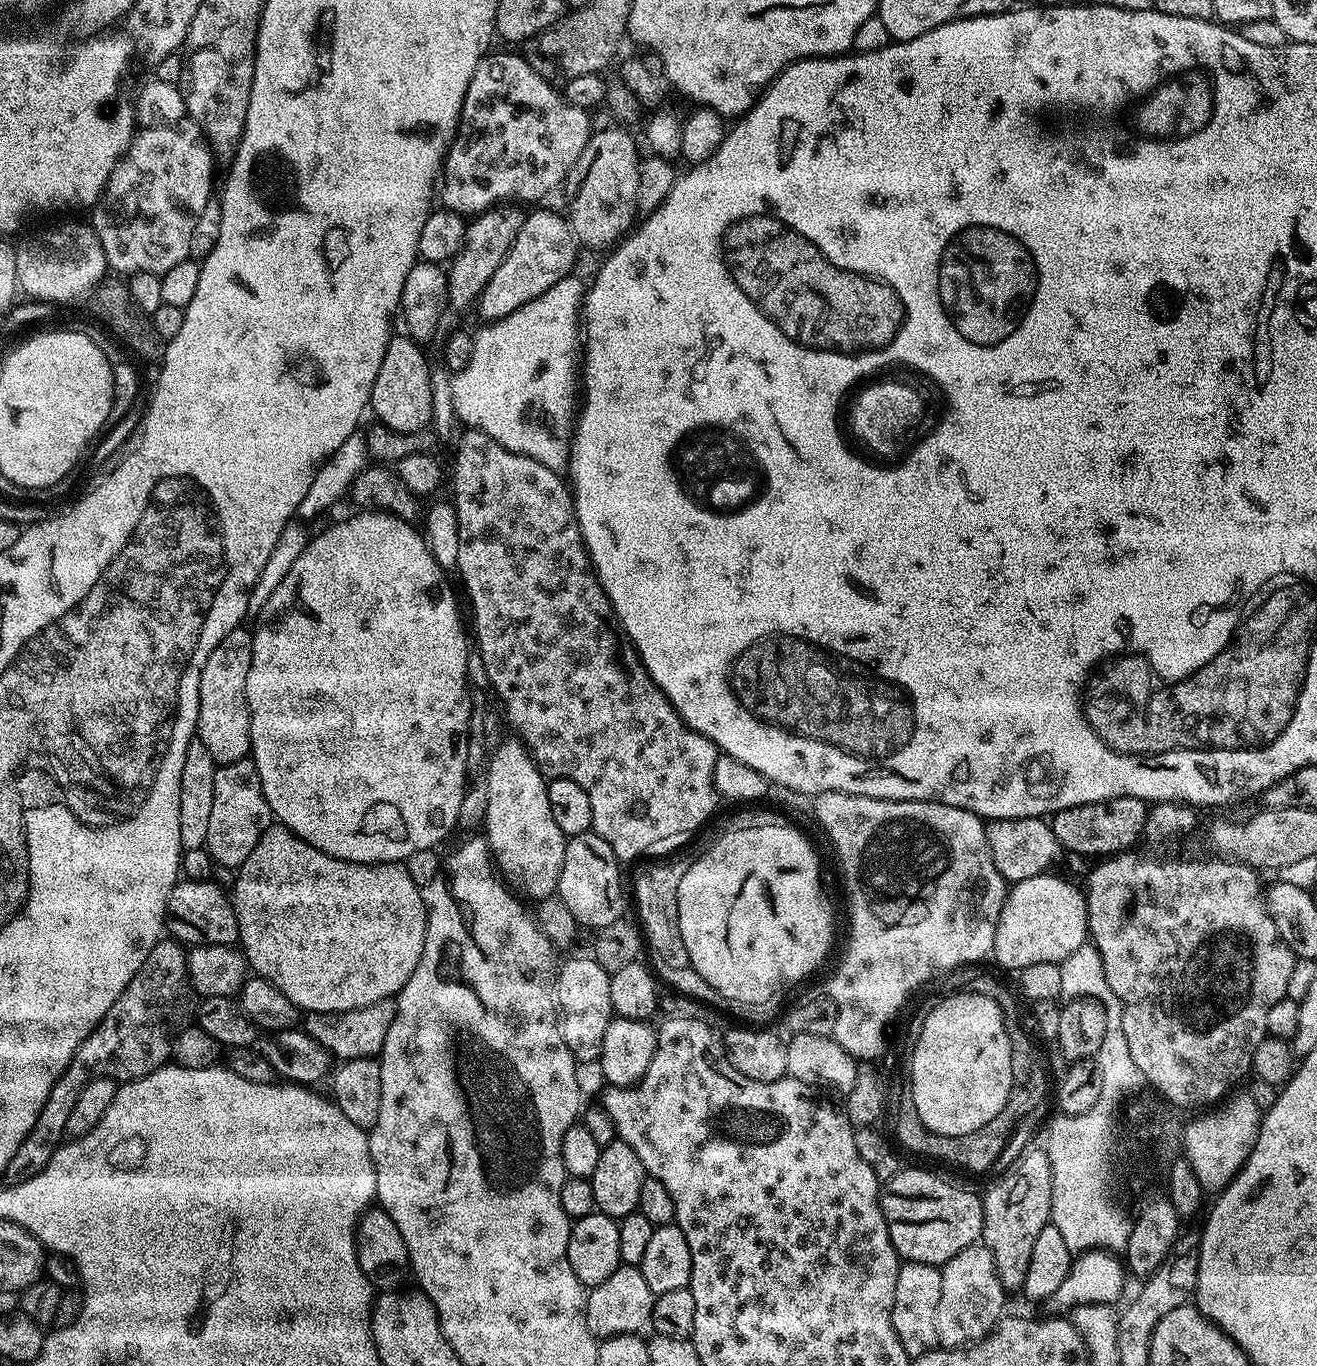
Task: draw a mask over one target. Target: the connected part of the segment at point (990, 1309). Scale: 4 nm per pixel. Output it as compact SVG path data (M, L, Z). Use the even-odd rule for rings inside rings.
M983 1242L958 1250L940 1268L942 1274L942 1298L938 1298L938 1310L934 1314L934 1330L938 1330L938 1345L941 1349L971 1346L990 1335L1005 1315L1004 1296L1006 1289L998 1278L994 1266L994 1254Z

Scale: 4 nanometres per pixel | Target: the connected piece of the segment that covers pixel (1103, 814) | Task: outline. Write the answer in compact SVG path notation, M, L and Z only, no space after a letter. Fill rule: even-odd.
M1123 796L1102 802L1090 802L1082 806L1070 806L1055 813L1050 823L1054 830L1054 838L1058 838L1060 847L1065 853L1077 852L1080 856L1107 858L1135 849L1137 847L1135 844L1141 843L1148 809L1149 805L1145 801Z

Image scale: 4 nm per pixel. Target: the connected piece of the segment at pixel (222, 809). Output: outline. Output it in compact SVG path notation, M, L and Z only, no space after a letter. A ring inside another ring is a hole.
M251 758L238 762L219 765L214 774L214 807L210 809L210 826L206 830L206 847L212 855L213 861L224 868L238 870L246 858L250 858L250 850L258 846L262 834L274 823L270 806L266 802L266 794L262 794L262 782L256 769L256 764Z

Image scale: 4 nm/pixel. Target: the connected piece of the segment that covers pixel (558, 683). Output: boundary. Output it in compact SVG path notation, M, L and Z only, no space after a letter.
M465 427L459 433L458 439L455 441L456 446L456 461L452 464L452 472L450 468L450 480L452 476L452 492L456 495L456 503L454 509L457 512L458 520L458 560L456 572L460 576L462 583L468 587L468 600L472 603L472 624L476 627L476 640L474 636L474 648L480 651L480 660L484 663L484 672L488 675L488 680L492 683L492 688L496 691L498 699L504 703L504 716L508 719L508 724L513 728L515 735L518 737L521 744L528 749L528 753L532 755L532 760L537 764L548 778L566 778L570 782L578 782L578 786L582 786L582 790L586 790L586 795L590 798L590 810L594 810L594 818L592 819L592 831L602 837L606 842L610 842L610 850L614 850L617 860L627 862L627 860L636 860L639 856L648 856L644 858L664 858L669 854L675 853L708 819L712 816L712 811L718 805L718 797L716 794L716 787L714 786L714 766L716 765L716 757L718 749L714 742L710 742L710 738L706 738L702 734L698 734L693 728L688 727L684 723L684 719L680 717L674 710L674 706L666 698L666 694L662 694L660 687L652 681L650 674L645 670L644 663L641 662L640 657L637 656L635 648L628 643L623 631L618 627L618 621L615 612L612 610L612 603L608 600L608 595L602 590L600 579L596 577L596 573L590 567L588 558L588 551L584 548L584 539L580 533L580 527L576 521L576 513L572 507L572 493L569 485L564 484L561 473L552 472L546 466L542 466L542 462L534 462L534 458L526 458L517 452L506 450L498 442L494 442L494 438L490 438L490 434L479 432L477 428Z

